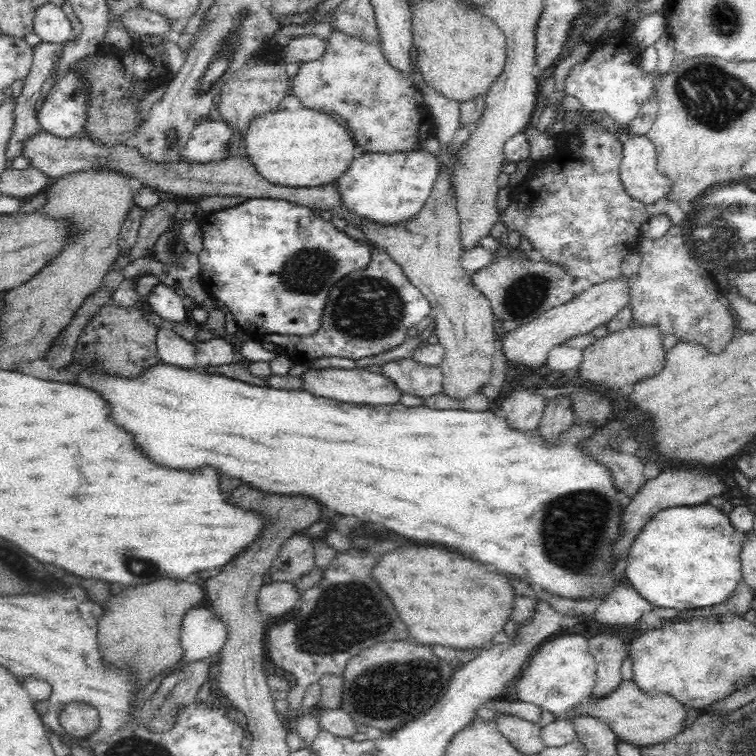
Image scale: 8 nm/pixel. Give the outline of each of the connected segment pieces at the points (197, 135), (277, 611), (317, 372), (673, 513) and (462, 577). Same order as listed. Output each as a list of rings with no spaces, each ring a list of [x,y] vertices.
[[[214,116],[210,121],[200,121],[195,126],[187,146],[183,148],[180,161],[201,163],[229,157],[234,154],[232,152],[235,146],[231,146],[229,155],[224,154],[224,150],[231,135],[232,130]]]
[[[271,582],[260,588],[257,598],[257,608],[263,619],[270,622],[271,618],[282,618],[283,614],[298,606],[301,594],[292,583]]]
[[[308,368],[299,376],[304,391],[317,395],[318,397],[329,398],[335,401],[354,403],[355,405],[393,405],[399,402],[401,392],[397,391],[394,383],[378,373],[362,371],[360,368],[342,369],[312,369]]]
[[[702,503],[698,506],[670,507],[655,514],[654,518],[641,529],[640,534],[636,537],[633,546],[627,554],[626,577],[631,583],[631,587],[636,590],[636,593],[643,596],[653,606],[674,608],[677,612],[690,609],[706,609],[724,602],[743,581],[743,575],[741,574],[741,551],[744,542],[746,542],[746,534],[741,534],[734,528],[734,525],[730,522],[729,514],[724,513],[722,509],[718,509],[718,507],[714,507],[710,503]]]
[[[395,548],[374,564],[372,576],[380,592],[393,603],[413,642],[482,649],[489,645],[494,634],[503,631],[516,596],[506,576],[488,572],[484,565],[444,548]]]

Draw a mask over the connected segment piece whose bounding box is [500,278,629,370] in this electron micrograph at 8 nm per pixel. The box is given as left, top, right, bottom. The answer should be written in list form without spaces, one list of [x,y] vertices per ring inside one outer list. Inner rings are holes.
[[[624,278],[611,279],[608,282],[595,283],[579,297],[573,298],[534,318],[532,322],[518,326],[512,331],[501,332],[502,352],[507,362],[518,370],[536,370],[545,365],[547,354],[554,348],[576,336],[588,334],[594,328],[608,322],[616,313],[627,306],[629,285]]]

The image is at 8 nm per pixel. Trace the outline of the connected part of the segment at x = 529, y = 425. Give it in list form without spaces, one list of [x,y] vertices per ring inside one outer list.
[[[518,386],[518,390],[501,404],[498,413],[512,430],[521,431],[522,434],[537,434],[546,403],[544,397],[534,396],[528,392],[528,388]]]

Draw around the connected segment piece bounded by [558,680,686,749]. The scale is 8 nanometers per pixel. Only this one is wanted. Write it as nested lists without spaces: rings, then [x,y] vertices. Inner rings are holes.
[[[621,680],[610,694],[602,698],[589,697],[585,701],[573,706],[558,718],[574,720],[585,716],[595,718],[604,724],[615,734],[617,741],[645,749],[646,747],[664,742],[679,732],[684,726],[686,706],[669,695],[646,695],[636,687],[632,680]]]

